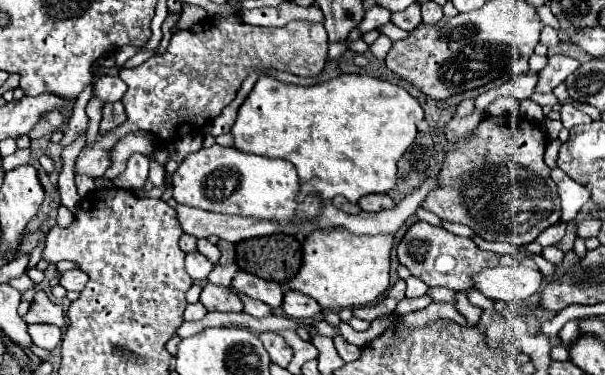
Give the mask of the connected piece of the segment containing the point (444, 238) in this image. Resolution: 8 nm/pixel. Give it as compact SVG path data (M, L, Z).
M416 221L406 231L406 235L402 237L402 241L396 247L396 255L398 255L398 261L402 265L406 265L410 269L410 273L414 277L422 279L426 285L448 287L452 291L470 289L474 285L472 275L480 273L486 267L496 267L500 263L498 255L478 249L472 239L452 235L452 233L444 231L442 227L436 227L436 225L430 225L424 221Z

